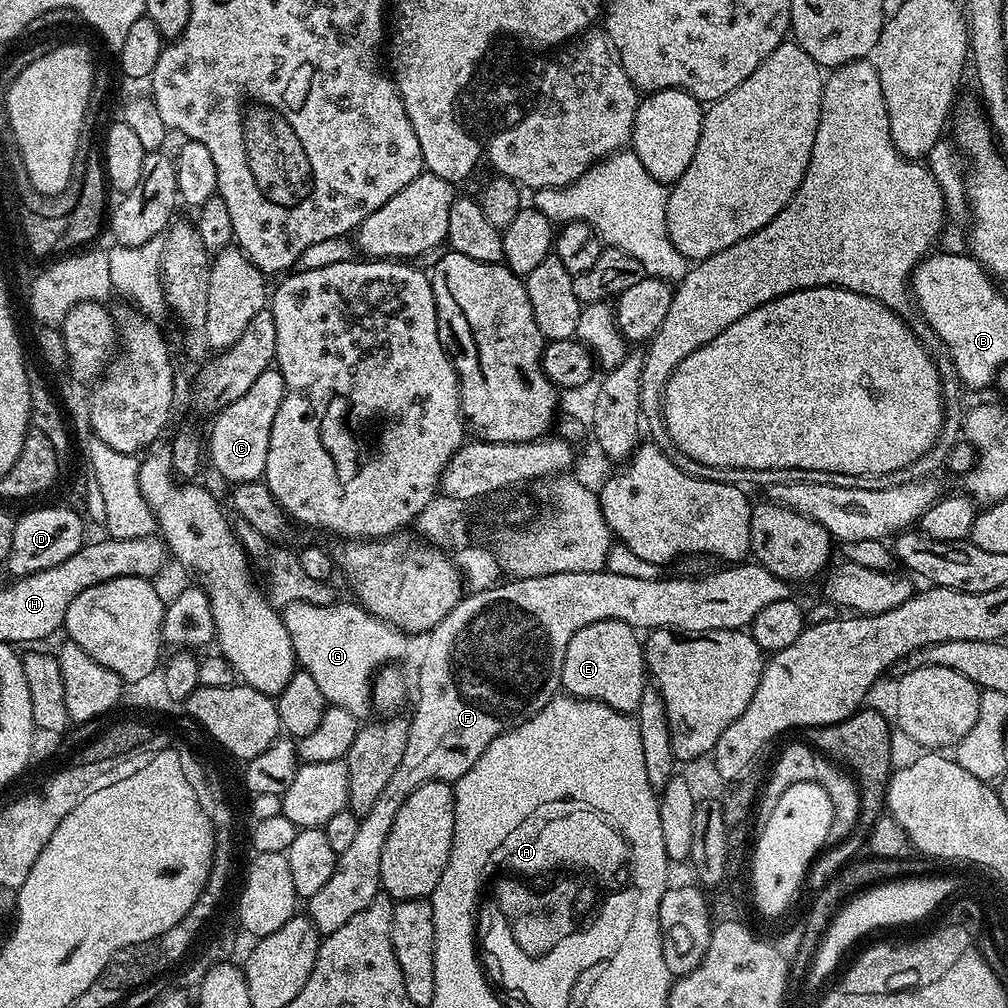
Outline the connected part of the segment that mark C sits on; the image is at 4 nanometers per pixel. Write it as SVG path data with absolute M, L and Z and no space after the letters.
M273 366L258 374L258 382L254 382L254 386L250 386L242 398L230 402L230 406L215 413L211 421L213 424L212 433L208 436L208 448L206 444L206 456L212 459L213 466L226 479L232 480L233 485L250 484L263 477L266 454L270 450L271 426L282 404L283 394L284 379L280 369Z

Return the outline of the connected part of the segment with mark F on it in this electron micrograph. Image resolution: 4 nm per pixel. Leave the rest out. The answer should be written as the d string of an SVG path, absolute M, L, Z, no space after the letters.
M736 562L731 566L724 566L721 572L714 572L710 576L700 576L697 580L665 580L665 578L659 578L642 581L639 578L626 578L625 575L601 570L598 572L563 572L562 574L546 574L545 576L525 576L512 578L507 582L509 584L500 582L495 587L488 588L483 592L473 591L471 594L465 595L461 599L460 607L450 610L450 614L446 614L446 618L442 618L442 622L427 633L428 645L424 648L424 657L420 660L420 677L416 680L416 709L413 710L412 716L410 715L406 750L402 750L402 762L398 762L398 770L394 770L394 774L390 774L390 782L386 782L382 794L378 794L378 802L374 802L374 806L370 806L370 810L360 816L360 825L356 836L350 847L337 855L336 869L334 874L330 874L326 886L322 886L322 890L318 890L318 894L307 897L306 915L312 921L317 932L327 934L338 930L338 926L350 922L350 918L354 918L354 914L358 914L358 910L366 910L366 906L370 906L372 899L381 895L382 846L386 846L390 826L394 822L398 810L402 810L402 802L406 802L406 798L410 798L410 794L414 794L414 790L418 790L418 786L426 786L426 782L434 782L435 780L455 782L458 778L462 778L462 774L466 774L466 770L470 770L470 766L474 766L474 762L478 762L478 758L482 758L482 754L488 749L490 742L494 742L496 736L501 736L504 732L518 727L519 724L525 724L531 716L541 712L557 696L561 691L560 675L562 674L562 662L566 658L566 646L570 646L570 638L574 638L574 634L578 634L578 630L582 630L582 626L590 626L594 622L602 622L603 620L617 620L618 622L626 622L637 630L671 628L681 634L699 634L714 630L744 630L751 625L752 619L758 614L758 610L770 606L770 602L786 600L790 596L790 592L788 592L789 581L778 579L770 570L766 570L762 565L755 562Z

